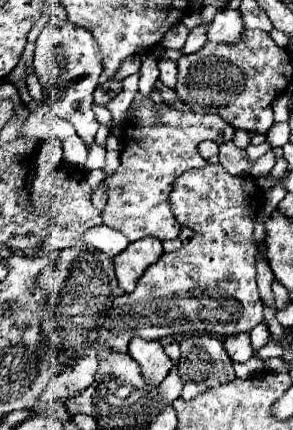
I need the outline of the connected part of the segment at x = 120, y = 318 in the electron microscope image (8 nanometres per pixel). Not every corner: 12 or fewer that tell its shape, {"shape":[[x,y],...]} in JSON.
{"shape":[[219,163],[175,181],[193,231],[135,291],[113,299],[99,337],[39,397],[95,381],[99,343],[263,323],[251,235],[253,177]]}

